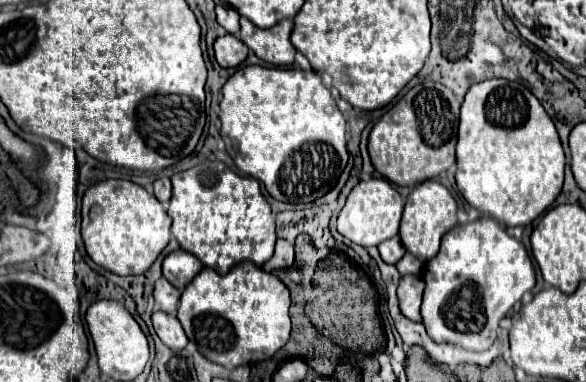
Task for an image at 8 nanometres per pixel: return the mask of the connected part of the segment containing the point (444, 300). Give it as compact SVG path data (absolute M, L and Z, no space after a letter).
M480 217L466 225L456 225L442 237L440 251L434 259L424 265L424 299L422 299L422 323L428 329L428 335L436 343L460 345L468 351L486 351L492 347L498 335L498 323L508 311L520 301L520 297L530 291L536 283L532 261L524 245L510 237L504 227L492 217Z

